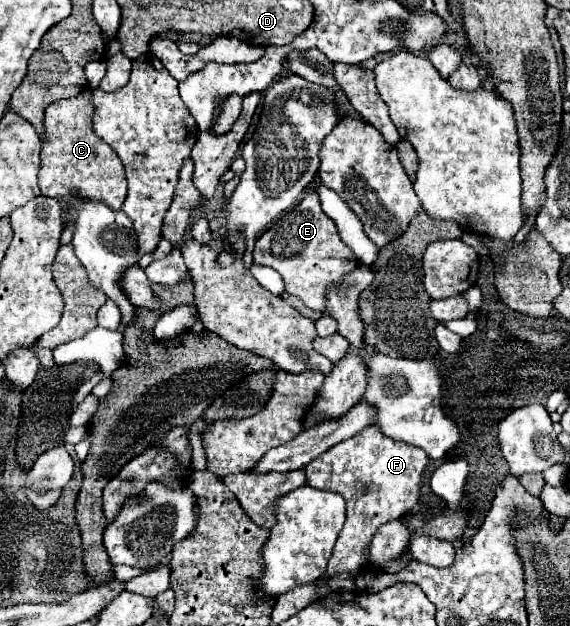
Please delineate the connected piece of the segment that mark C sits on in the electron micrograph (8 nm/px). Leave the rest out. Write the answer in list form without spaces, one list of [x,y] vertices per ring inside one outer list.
[[[83,90],[77,98],[53,102],[45,110],[45,140],[41,148],[41,170],[39,170],[39,186],[41,194],[61,198],[69,206],[69,222],[61,234],[61,244],[71,242],[73,232],[73,208],[71,208],[71,192],[83,194],[87,200],[99,200],[109,204],[113,210],[119,210],[127,196],[127,180],[125,168],[115,154],[115,150],[105,144],[91,128],[91,90]]]

